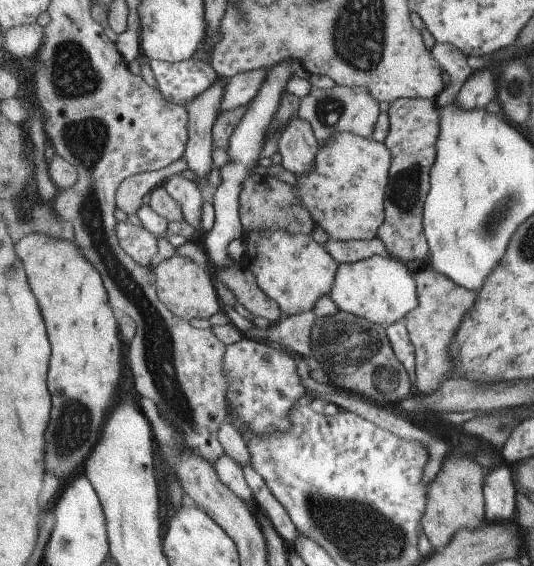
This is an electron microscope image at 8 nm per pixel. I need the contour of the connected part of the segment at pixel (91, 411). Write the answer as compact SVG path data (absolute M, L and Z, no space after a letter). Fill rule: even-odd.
M32 231L16 241L16 251L28 269L28 279L32 281L32 289L36 289L36 297L40 297L40 305L44 305L44 319L54 345L48 379L54 407L52 425L48 425L46 435L45 467L59 480L85 471L87 459L99 444L116 401L116 391L122 381L122 341L116 321L119 313L112 307L103 274L75 240ZM58 425L62 425L60 437Z

